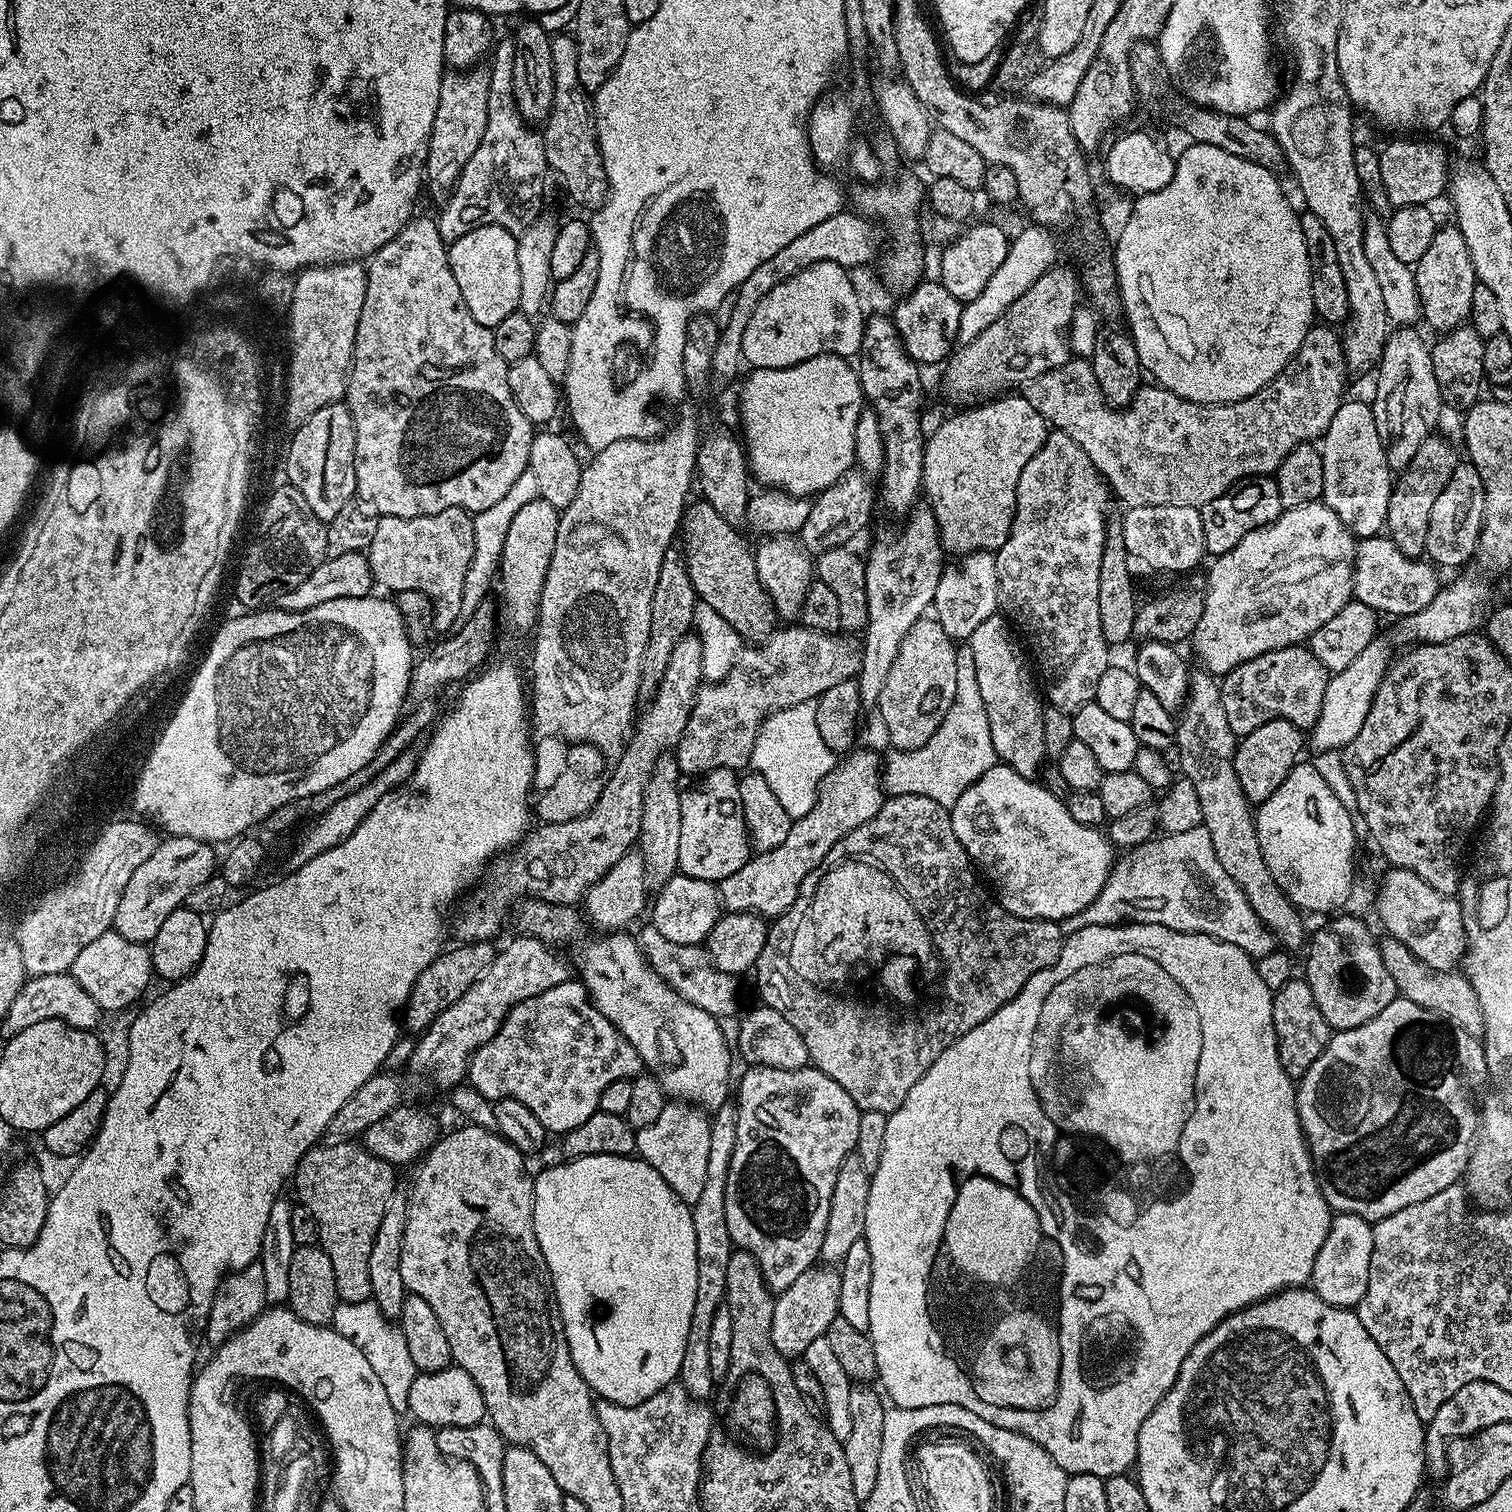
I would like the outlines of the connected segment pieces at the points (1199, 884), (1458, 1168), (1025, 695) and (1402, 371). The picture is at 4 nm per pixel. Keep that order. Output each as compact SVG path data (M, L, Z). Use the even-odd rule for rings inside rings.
M1203 826L1185 830L1182 833L1170 833L1153 838L1120 857L1113 863L1107 876L1101 883L1101 890L1093 897L1090 906L1078 915L1067 916L1058 922L1059 932L1065 938L1074 935L1081 928L1094 925L1118 926L1123 922L1137 924L1157 924L1179 932L1201 932L1207 936L1217 936L1227 944L1238 946L1253 961L1261 960L1266 954L1277 951L1278 941L1272 931L1254 914L1246 894L1236 884L1234 878L1226 872L1218 854L1214 854L1214 842Z
M1397 998L1390 1002L1390 1006L1386 1006L1386 1010L1382 1010L1382 1014L1374 1014L1370 1022L1333 1031L1326 1050L1318 1054L1314 1066L1310 1066L1310 1070L1306 1070L1306 1074L1299 1077L1296 1084L1298 1118L1308 1141L1308 1152L1312 1156L1316 1179L1320 1182L1320 1189L1329 1208L1337 1213L1358 1214L1363 1220L1375 1222L1390 1214L1398 1214L1398 1210L1406 1210L1406 1206L1414 1206L1414 1202L1426 1202L1426 1198L1434 1198L1434 1194L1457 1183L1468 1167L1468 1154L1472 1151L1478 1131L1478 1111L1471 1100L1476 1079L1489 1079L1483 1043L1477 1037L1466 1034L1462 1026L1452 1023L1447 1016L1439 1016L1434 1010L1426 1010L1409 1000Z
M997 614L986 618L986 622L974 630L970 645L973 648L974 670L978 674L978 690L982 694L982 702L986 702L986 716L990 718L990 738L994 742L996 759L1001 764L1008 764L1018 774L1032 778L1046 764L1042 742L1042 714L1045 705L1038 695L1037 685L1035 688L1028 684L1033 673L1025 649L1018 640L1016 645L1015 639L1017 637L1011 623L1003 615Z
M1400 326L1389 331L1378 365L1376 397L1370 400L1378 434L1384 439L1386 462L1396 474L1406 467L1414 454L1418 454L1422 441L1433 435L1435 428L1432 427L1439 422L1442 409L1437 379L1434 378L1432 349L1428 344L1424 345L1416 330L1412 326Z

